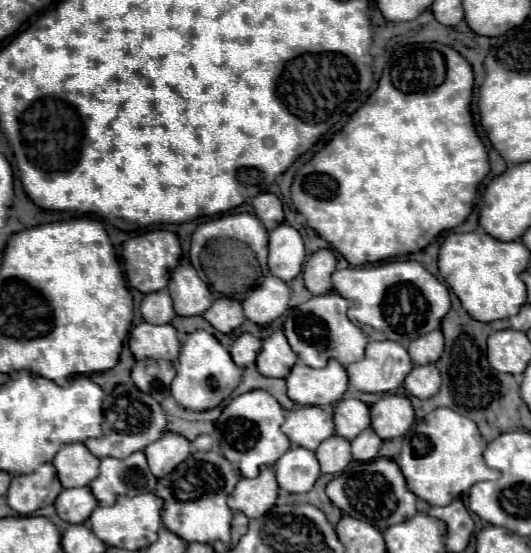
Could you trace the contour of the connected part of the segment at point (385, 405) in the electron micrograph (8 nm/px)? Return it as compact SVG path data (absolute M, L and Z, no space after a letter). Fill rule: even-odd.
M384 395L370 407L372 427L386 441L402 437L414 423L414 407L404 395Z

